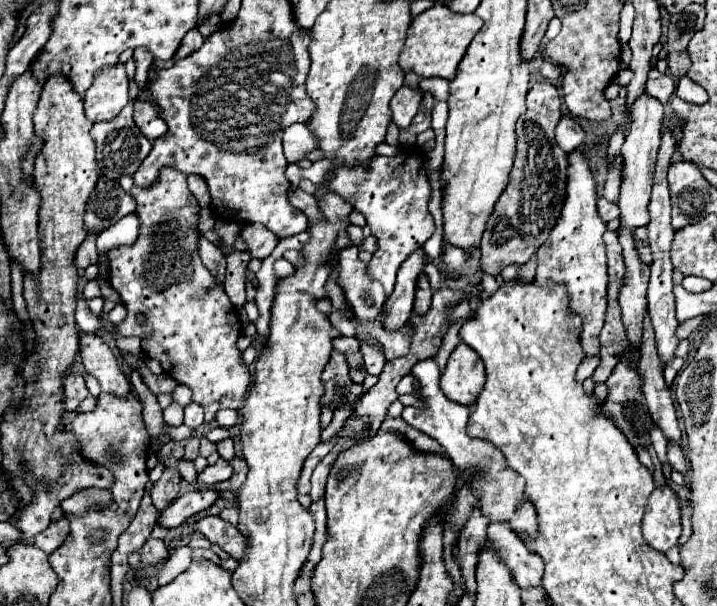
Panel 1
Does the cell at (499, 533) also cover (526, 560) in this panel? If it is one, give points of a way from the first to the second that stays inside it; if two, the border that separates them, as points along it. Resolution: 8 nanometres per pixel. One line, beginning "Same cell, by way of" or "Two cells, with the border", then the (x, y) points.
Same cell, by way of (523, 554)

